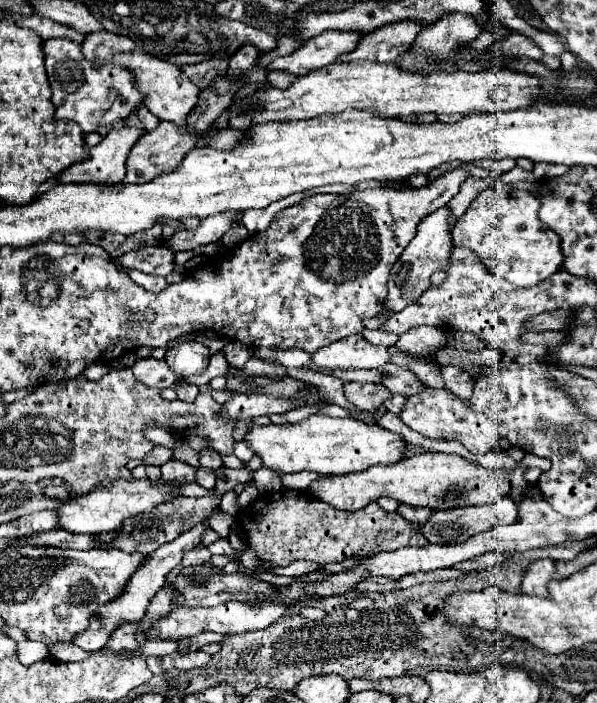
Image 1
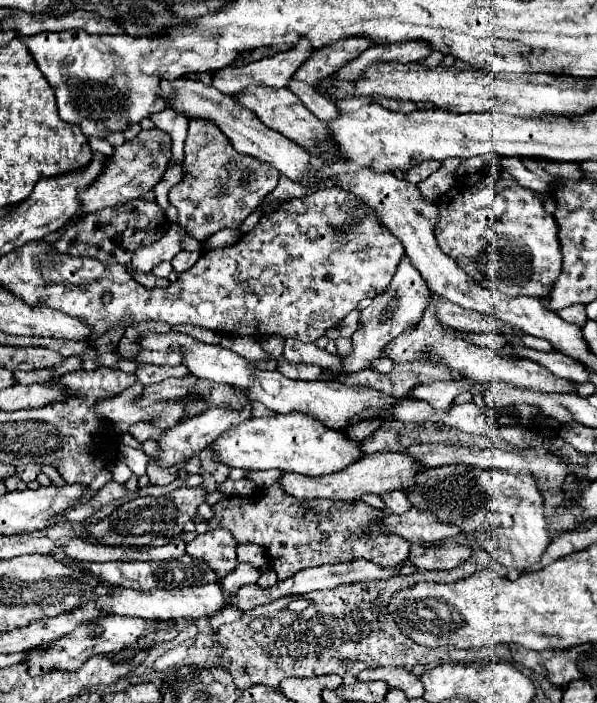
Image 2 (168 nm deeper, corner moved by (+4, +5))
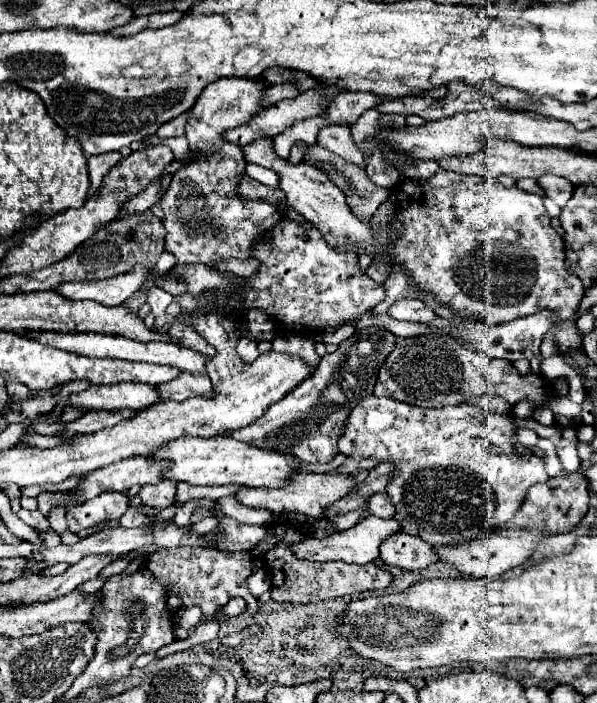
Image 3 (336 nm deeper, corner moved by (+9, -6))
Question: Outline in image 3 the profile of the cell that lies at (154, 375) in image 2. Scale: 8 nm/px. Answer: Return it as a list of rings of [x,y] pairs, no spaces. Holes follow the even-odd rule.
[[[182,372],[176,376],[176,380],[170,380],[168,384],[160,384],[160,396],[164,400],[176,400],[184,402],[192,396],[204,396],[204,398],[214,398],[214,388],[210,382],[210,376],[206,372],[192,374],[192,372]]]

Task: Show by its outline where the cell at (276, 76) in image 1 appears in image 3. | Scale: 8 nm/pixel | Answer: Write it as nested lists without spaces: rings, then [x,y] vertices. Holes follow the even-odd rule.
[[[330,125],[323,127],[318,132],[316,144],[320,144],[322,148],[342,156],[344,160],[364,168],[366,166],[366,158],[362,156],[362,152],[354,146],[352,138],[350,138],[350,128],[348,126]]]

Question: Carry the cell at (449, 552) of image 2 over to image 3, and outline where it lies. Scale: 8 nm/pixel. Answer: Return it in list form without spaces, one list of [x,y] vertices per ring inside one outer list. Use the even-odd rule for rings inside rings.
[[[398,530],[380,544],[380,558],[386,564],[398,566],[402,570],[420,570],[436,562],[436,552],[432,552],[432,546],[418,536]]]

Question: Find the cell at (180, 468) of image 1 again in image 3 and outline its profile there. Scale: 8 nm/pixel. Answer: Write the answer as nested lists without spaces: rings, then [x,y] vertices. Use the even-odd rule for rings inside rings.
[[[162,480],[154,486],[140,486],[138,490],[138,496],[140,496],[140,502],[148,508],[154,508],[154,510],[164,510],[168,506],[174,504],[174,496],[176,496],[176,484],[172,484],[170,480]]]

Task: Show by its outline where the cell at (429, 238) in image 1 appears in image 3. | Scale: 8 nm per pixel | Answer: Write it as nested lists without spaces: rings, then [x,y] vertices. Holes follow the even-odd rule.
[[[364,328],[356,332],[352,338],[344,340],[336,352],[326,354],[316,372],[284,396],[284,400],[272,404],[264,416],[226,434],[240,442],[256,444],[256,448],[284,452],[304,462],[332,462],[340,452],[338,440],[346,424],[344,420],[352,412],[352,406],[372,394],[378,370],[392,352],[394,344],[396,336],[384,328]]]

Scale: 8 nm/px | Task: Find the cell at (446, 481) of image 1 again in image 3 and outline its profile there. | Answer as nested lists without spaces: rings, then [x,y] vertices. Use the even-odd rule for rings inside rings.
[[[298,472],[296,476],[290,476],[290,482],[282,488],[240,488],[236,492],[236,500],[242,506],[250,508],[264,508],[270,512],[298,512],[312,518],[320,518],[324,508],[334,504],[338,498],[344,498],[354,488],[354,476],[346,474],[310,474],[310,472]]]

